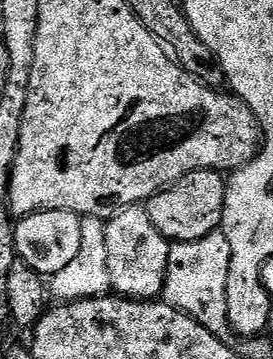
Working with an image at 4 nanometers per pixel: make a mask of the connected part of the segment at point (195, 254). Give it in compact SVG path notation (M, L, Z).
M213 231L201 240L174 243L168 254L165 272L165 300L170 306L191 315L221 342L230 343L235 331L227 316L227 275L230 272L231 248L224 233Z

